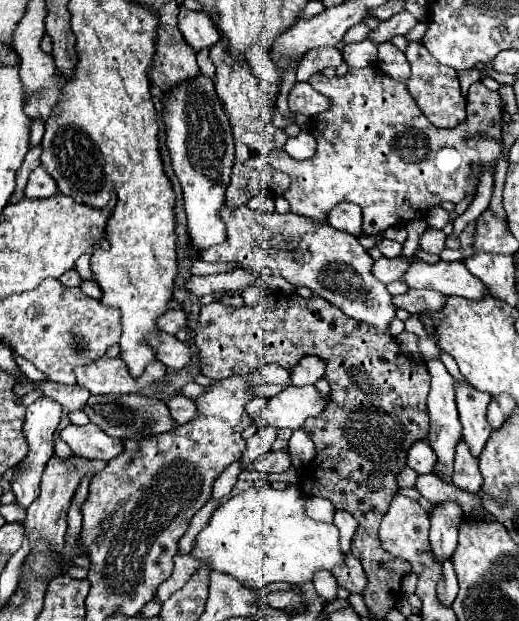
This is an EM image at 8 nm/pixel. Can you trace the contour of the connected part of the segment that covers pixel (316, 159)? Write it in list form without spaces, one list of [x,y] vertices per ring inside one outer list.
[[[368,66],[368,68],[350,68],[348,70],[348,74],[346,76],[342,76],[342,78],[326,78],[324,74],[314,74],[310,80],[308,80],[308,84],[314,88],[314,90],[318,90],[320,94],[324,94],[326,98],[330,98],[330,108],[326,110],[326,112],[322,112],[322,114],[316,114],[314,118],[312,118],[312,122],[310,122],[310,132],[314,134],[314,138],[316,138],[316,142],[318,142],[318,150],[316,150],[316,154],[310,158],[310,160],[294,160],[294,158],[290,158],[284,150],[272,150],[270,154],[268,154],[268,164],[272,166],[272,168],[276,168],[276,170],[280,170],[280,172],[284,172],[284,174],[288,174],[290,176],[290,186],[288,186],[288,192],[284,192],[284,198],[288,198],[288,204],[290,204],[290,210],[292,212],[298,212],[300,216],[306,216],[306,218],[312,218],[314,222],[324,222],[326,220],[326,214],[338,204],[338,202],[354,202],[354,204],[358,204],[360,208],[362,208],[362,216],[364,216],[364,236],[368,236],[368,234],[380,234],[380,232],[384,232],[384,230],[388,230],[388,228],[394,228],[394,226],[406,226],[408,222],[412,222],[412,220],[422,220],[424,216],[426,216],[426,210],[430,210],[430,208],[434,208],[434,206],[438,206],[440,202],[446,202],[446,200],[450,200],[450,202],[454,202],[454,204],[458,204],[462,198],[464,198],[464,194],[466,192],[476,192],[476,186],[478,186],[478,180],[476,180],[476,176],[474,176],[474,172],[472,172],[472,164],[476,162],[476,164],[480,164],[480,174],[486,170],[486,166],[490,166],[492,162],[498,162],[500,160],[500,156],[502,156],[502,136],[500,136],[500,132],[502,132],[502,102],[500,102],[500,96],[498,96],[498,92],[492,92],[492,90],[488,90],[484,84],[472,84],[470,86],[470,90],[468,90],[468,118],[466,118],[466,122],[464,124],[458,124],[456,128],[452,128],[452,130],[440,130],[440,128],[436,128],[436,126],[432,126],[428,120],[426,120],[426,116],[420,112],[420,108],[416,108],[416,104],[412,104],[412,96],[408,96],[408,90],[406,90],[406,84],[404,82],[396,82],[396,80],[392,80],[392,78],[388,78],[386,74],[382,74],[376,66]]]

